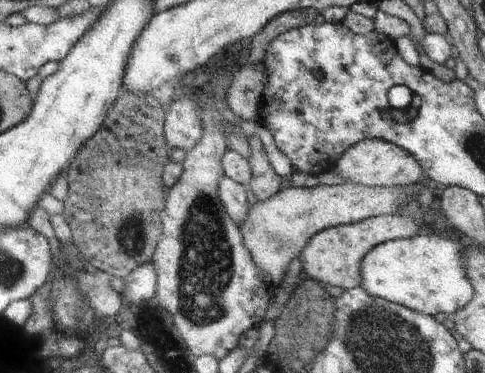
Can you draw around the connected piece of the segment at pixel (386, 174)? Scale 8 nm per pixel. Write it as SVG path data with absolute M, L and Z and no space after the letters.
M366 139L354 144L337 160L334 172L344 180L371 187L397 187L426 182L420 163L404 148L382 139Z

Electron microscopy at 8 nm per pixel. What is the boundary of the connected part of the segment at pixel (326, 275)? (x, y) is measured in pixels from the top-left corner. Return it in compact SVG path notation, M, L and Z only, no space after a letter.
M378 215L354 224L338 225L317 232L301 252L303 276L316 279L323 285L339 286L343 291L361 286L361 262L368 251L379 244L407 239L418 234L422 224L419 215Z

